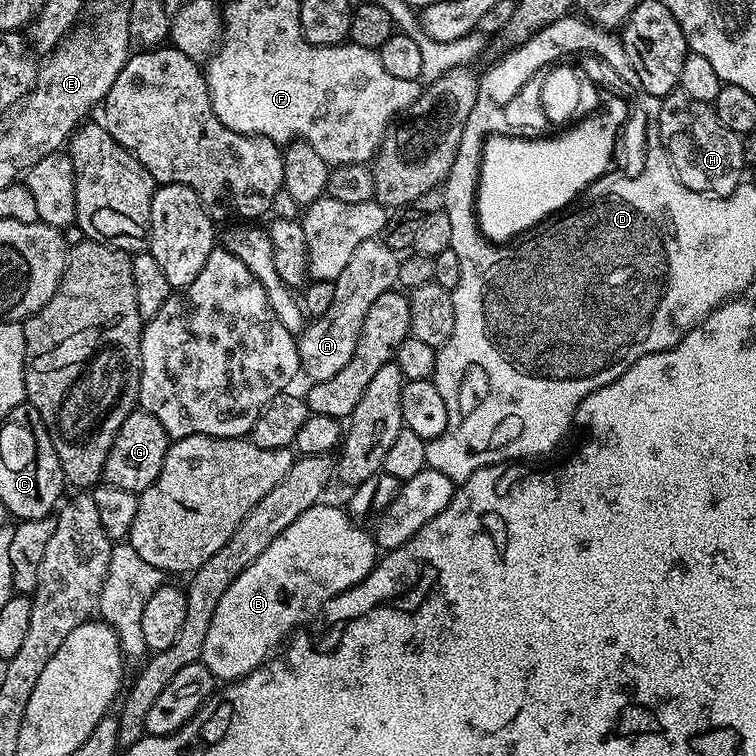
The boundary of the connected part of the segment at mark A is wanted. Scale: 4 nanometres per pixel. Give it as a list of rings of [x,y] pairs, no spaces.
[[[380,238],[362,242],[358,250],[354,250],[354,258],[346,265],[346,270],[334,281],[334,302],[330,302],[330,310],[326,314],[315,317],[299,333],[300,371],[309,381],[315,382],[334,378],[346,362],[350,362],[354,354],[354,346],[358,346],[358,334],[362,334],[362,322],[366,322],[366,314],[374,301],[382,294],[393,291],[397,287],[398,266],[401,257],[392,252]]]

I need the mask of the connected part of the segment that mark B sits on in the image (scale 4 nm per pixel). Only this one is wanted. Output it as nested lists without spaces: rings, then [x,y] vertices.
[[[321,502],[315,504],[306,514],[294,518],[234,582],[218,598],[218,610],[214,610],[214,618],[210,618],[210,630],[206,630],[206,646],[202,646],[200,660],[208,667],[210,674],[217,681],[231,682],[249,676],[256,668],[260,668],[297,630],[303,629],[313,618],[319,617],[323,607],[338,594],[350,590],[370,570],[376,566],[378,549],[376,541],[368,536],[363,527],[357,524],[343,507],[335,508],[332,504]]]

